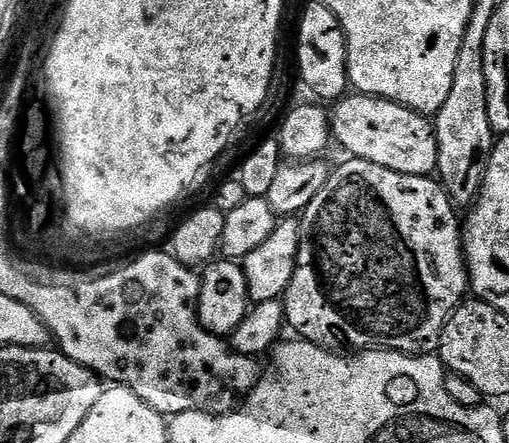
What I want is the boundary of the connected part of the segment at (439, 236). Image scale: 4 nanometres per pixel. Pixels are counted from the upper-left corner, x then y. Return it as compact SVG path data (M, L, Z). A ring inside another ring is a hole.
M356 158L346 159L346 164L341 164L338 168L334 167L329 173L329 180L323 186L323 190L319 190L319 194L315 194L315 198L311 198L311 202L305 207L304 212L300 213L301 221L301 237L299 238L299 254L295 262L295 274L291 278L291 282L287 286L283 297L285 305L285 323L291 329L294 328L296 335L302 340L310 340L313 344L319 345L321 348L326 348L329 352L340 353L342 350L369 350L376 346L381 350L392 350L394 352L403 352L406 354L433 354L438 351L441 342L441 331L445 329L445 324L449 321L450 316L466 299L467 293L470 291L469 283L469 266L465 262L465 249L463 247L463 224L457 220L458 209L455 207L452 200L449 199L445 189L432 175L416 176L415 174L403 174L395 170L387 170L387 166L379 166L375 162L367 162L366 160L358 160Z

